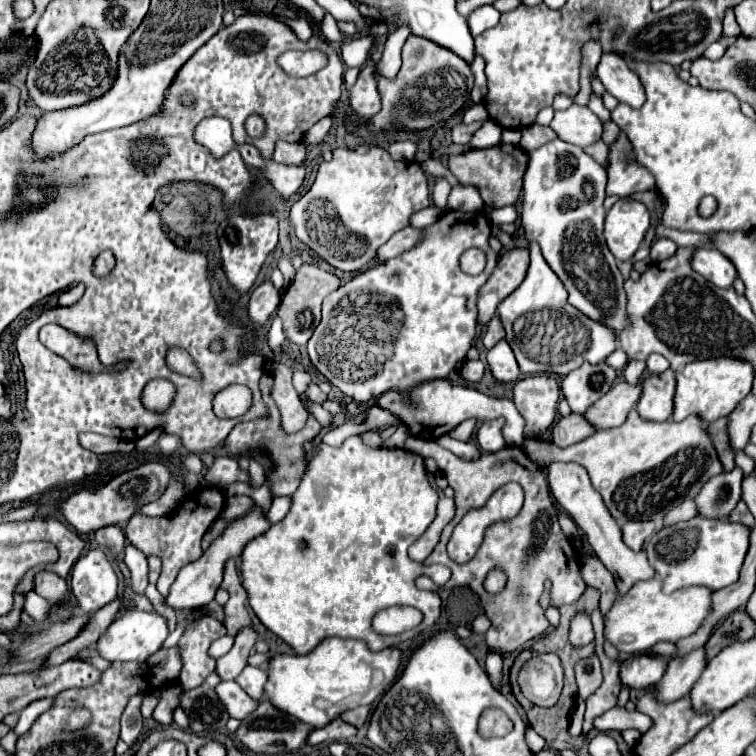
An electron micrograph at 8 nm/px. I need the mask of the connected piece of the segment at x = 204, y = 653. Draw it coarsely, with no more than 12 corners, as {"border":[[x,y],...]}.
{"border":[[212,616],[196,622],[178,640],[182,690],[200,686],[214,672],[208,648],[226,634]]}

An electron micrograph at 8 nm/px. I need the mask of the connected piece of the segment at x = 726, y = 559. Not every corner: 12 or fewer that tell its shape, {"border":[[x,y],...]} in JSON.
{"border":[[696,516],[646,552],[664,592],[738,580],[744,524]]}

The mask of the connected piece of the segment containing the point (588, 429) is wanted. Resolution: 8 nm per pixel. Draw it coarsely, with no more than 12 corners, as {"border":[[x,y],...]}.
{"border":[[570,412],[552,426],[552,442],[566,448],[596,430]]}

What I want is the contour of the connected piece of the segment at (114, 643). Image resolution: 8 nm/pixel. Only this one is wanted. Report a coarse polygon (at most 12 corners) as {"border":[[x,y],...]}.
{"border":[[124,612],[98,638],[100,658],[144,662],[168,626],[160,614]]}

